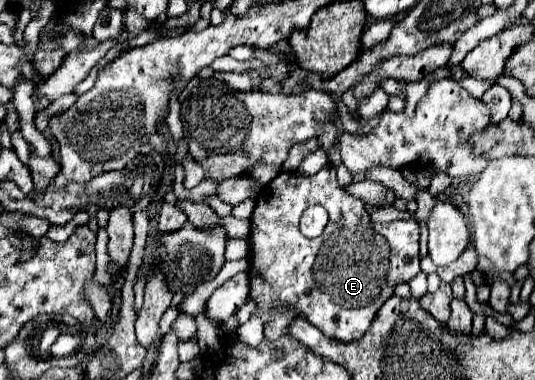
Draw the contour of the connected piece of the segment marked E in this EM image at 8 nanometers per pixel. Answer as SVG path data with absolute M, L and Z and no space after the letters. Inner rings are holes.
M325 166L313 176L301 176L299 172L279 172L257 196L257 206L251 214L251 254L249 254L249 300L255 302L251 316L257 316L267 324L277 312L297 312L317 326L325 336L339 342L353 342L361 338L377 310L393 294L393 288L401 282L409 282L419 270L419 226L415 218L393 220L387 224L373 222L365 204L351 194L343 194L337 182L335 168ZM309 204L321 204L329 212L329 222L321 236L309 240L299 232L299 218Z

